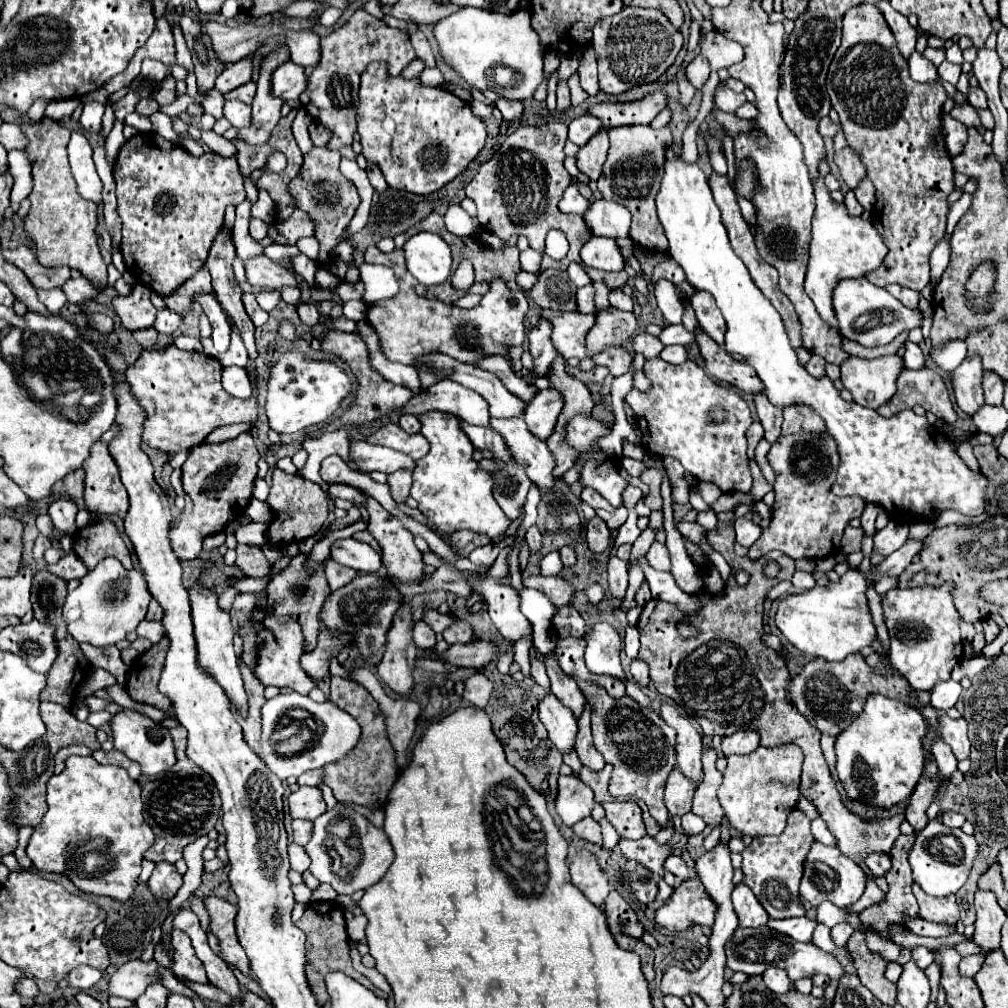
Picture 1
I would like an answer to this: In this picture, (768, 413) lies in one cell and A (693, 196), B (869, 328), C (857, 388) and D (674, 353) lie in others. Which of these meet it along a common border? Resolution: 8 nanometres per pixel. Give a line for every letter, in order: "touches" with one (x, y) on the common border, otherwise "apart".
A: touches (770, 399)
B: apart
C: apart
D: apart

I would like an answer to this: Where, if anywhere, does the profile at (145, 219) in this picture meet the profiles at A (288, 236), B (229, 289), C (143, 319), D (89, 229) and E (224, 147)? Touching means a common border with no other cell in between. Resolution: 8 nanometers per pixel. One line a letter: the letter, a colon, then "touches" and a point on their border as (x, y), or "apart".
A: apart
B: touches (211, 244)
C: touches (144, 284)
D: apart
E: touches (223, 155)

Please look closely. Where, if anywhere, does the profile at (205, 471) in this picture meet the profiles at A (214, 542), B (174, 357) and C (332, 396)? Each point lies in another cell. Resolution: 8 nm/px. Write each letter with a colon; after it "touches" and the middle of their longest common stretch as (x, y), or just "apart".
A: touches (208, 536)
B: touches (195, 445)
C: apart

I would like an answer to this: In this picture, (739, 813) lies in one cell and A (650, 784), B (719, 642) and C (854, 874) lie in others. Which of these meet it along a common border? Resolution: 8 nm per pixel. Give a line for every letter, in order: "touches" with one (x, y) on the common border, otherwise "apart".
A: apart
B: touches (802, 762)
C: apart

